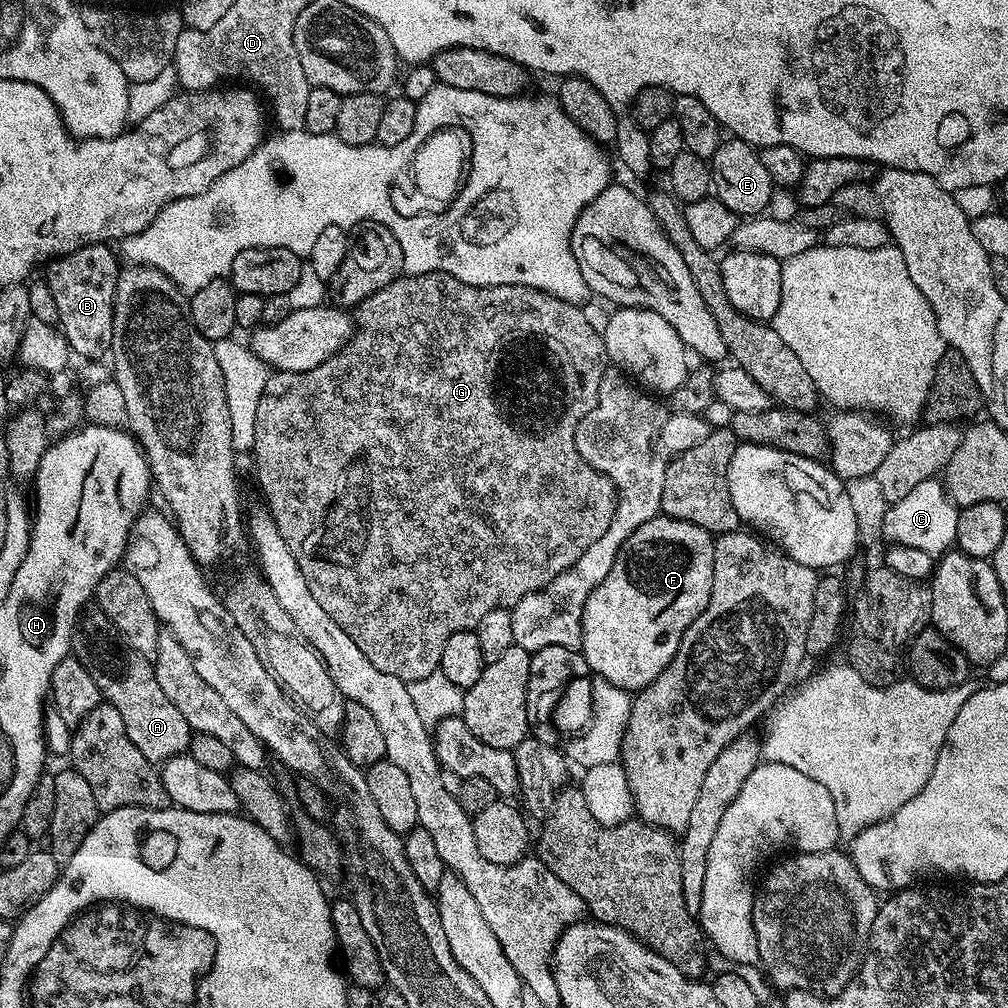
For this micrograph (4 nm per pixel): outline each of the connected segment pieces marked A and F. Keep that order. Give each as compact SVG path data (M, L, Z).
M90 612L79 621L78 630L72 633L71 655L75 656L78 662L82 662L86 670L90 670L90 678L98 682L98 690L106 703L114 706L118 714L122 714L122 723L126 726L126 734L130 734L130 742L134 742L134 746L138 746L138 750L142 750L142 754L146 754L146 758L153 762L163 762L172 756L187 753L194 735L192 727L186 722L186 718L182 718L178 706L174 706L174 702L170 702L170 698L162 694L153 661L134 651L118 634L118 630L104 612Z
M663 514L654 517L650 522L642 522L642 526L638 526L638 530L634 530L634 534L630 534L630 538L626 538L626 542L620 547L614 558L614 566L610 566L610 572L606 574L606 578L602 578L602 582L598 582L598 586L586 598L582 614L582 642L579 649L584 653L589 673L606 678L606 682L619 688L625 688L630 694L635 694L650 682L654 682L654 678L658 678L658 674L662 674L662 670L666 670L666 666L678 650L678 642L682 642L682 634L686 634L690 622L694 622L694 618L698 618L698 614L702 614L706 602L710 602L710 586L714 578L713 552L715 545L713 533L702 530L702 526L694 526L690 522L675 520Z

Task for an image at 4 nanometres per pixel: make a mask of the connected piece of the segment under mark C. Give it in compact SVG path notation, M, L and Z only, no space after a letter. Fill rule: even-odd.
M939 479L918 482L918 486L914 486L906 498L891 501L887 507L888 513L884 516L885 541L924 548L933 554L943 554L955 545L960 509L948 497L948 491Z

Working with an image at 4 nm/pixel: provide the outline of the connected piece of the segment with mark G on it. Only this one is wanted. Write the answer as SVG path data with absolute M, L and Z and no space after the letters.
M427 272L421 276L404 274L355 305L355 331L353 331L352 337L329 360L314 366L314 370L306 370L305 372L273 371L269 375L266 390L262 390L262 398L258 398L258 418L254 422L254 446L251 451L251 455L254 457L254 473L256 472L260 488L264 491L265 501L263 500L263 503L272 513L282 538L286 538L286 546L290 546L290 554L294 554L294 562L298 562L298 566L310 586L310 594L314 594L314 598L318 598L322 610L326 610L326 614L330 614L330 618L334 618L334 622L338 622L338 626L342 626L342 630L346 630L346 634L350 634L354 646L358 646L358 650L362 650L362 654L366 654L366 658L370 662L374 662L374 666L378 666L378 670L382 670L382 674L394 674L394 678L405 682L424 679L427 675L434 674L436 669L440 667L442 646L446 646L446 638L450 638L450 634L473 631L478 626L478 622L482 622L483 616L490 614L490 610L495 608L510 610L526 594L544 588L558 574L562 574L567 568L574 566L574 562L578 562L578 558L582 558L582 554L586 554L586 550L590 546L594 546L594 542L598 542L598 538L602 538L602 534L608 529L616 509L616 489L602 473L594 470L594 466L587 464L576 449L578 422L582 422L582 418L586 418L586 414L590 414L590 410L594 410L594 402L598 402L598 386L602 386L602 378L606 371L606 353L601 329L597 325L595 328L588 321L584 310L581 305L571 304L537 288L470 286L445 272Z

